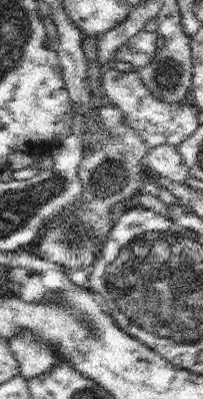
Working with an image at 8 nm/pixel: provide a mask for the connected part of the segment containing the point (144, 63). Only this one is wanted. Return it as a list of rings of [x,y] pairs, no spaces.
[[[146,30],[137,34],[122,51],[116,55],[116,61],[125,60],[142,70],[147,67],[156,57],[158,52],[158,40],[162,37],[161,32],[148,32]]]

